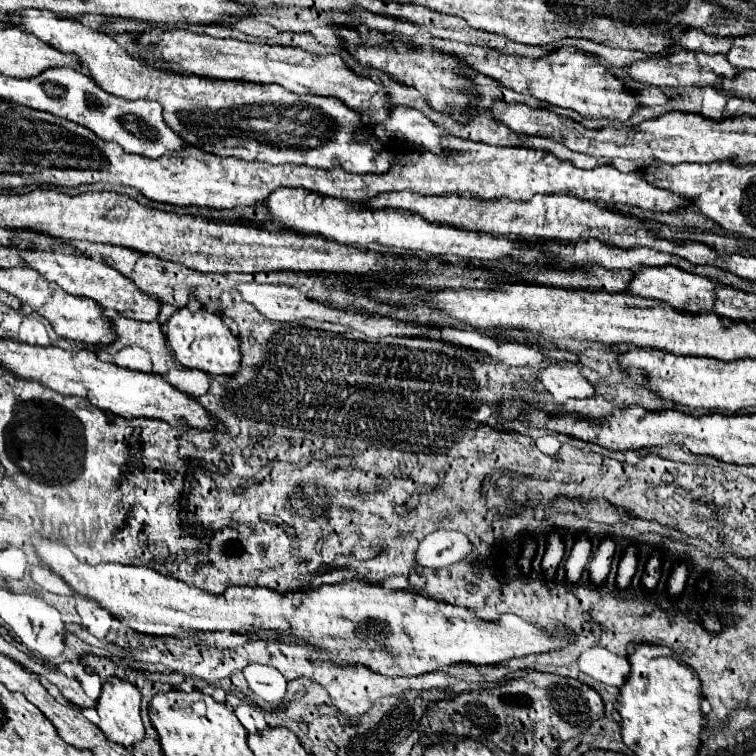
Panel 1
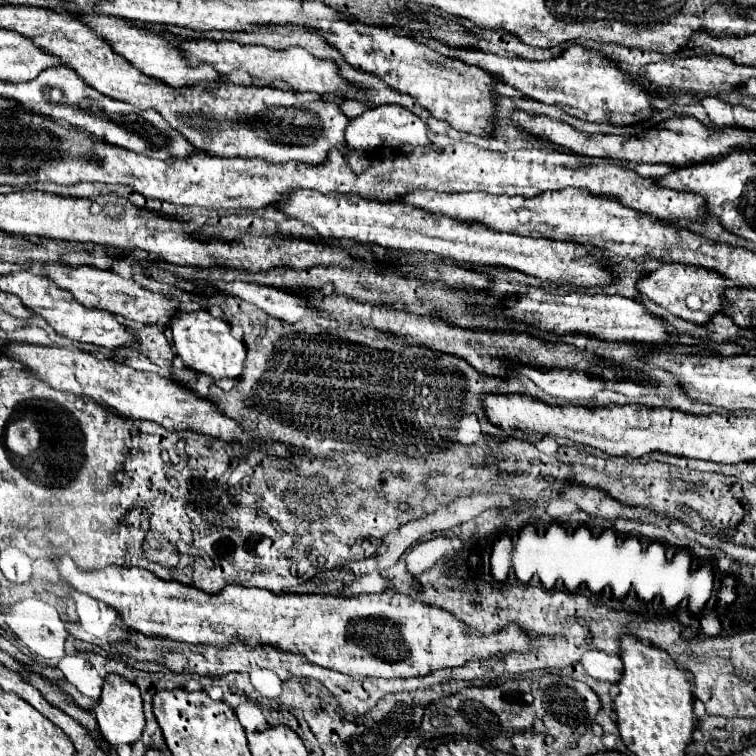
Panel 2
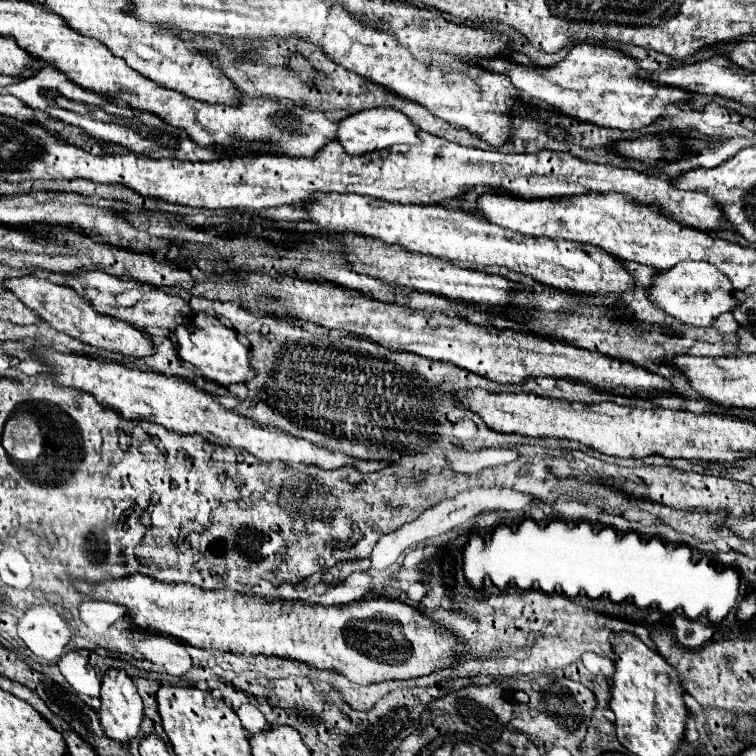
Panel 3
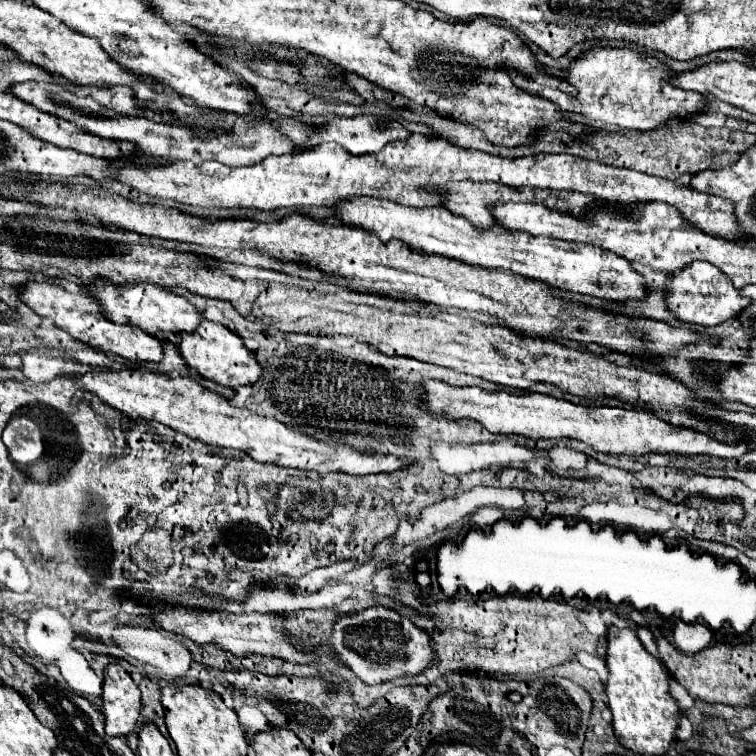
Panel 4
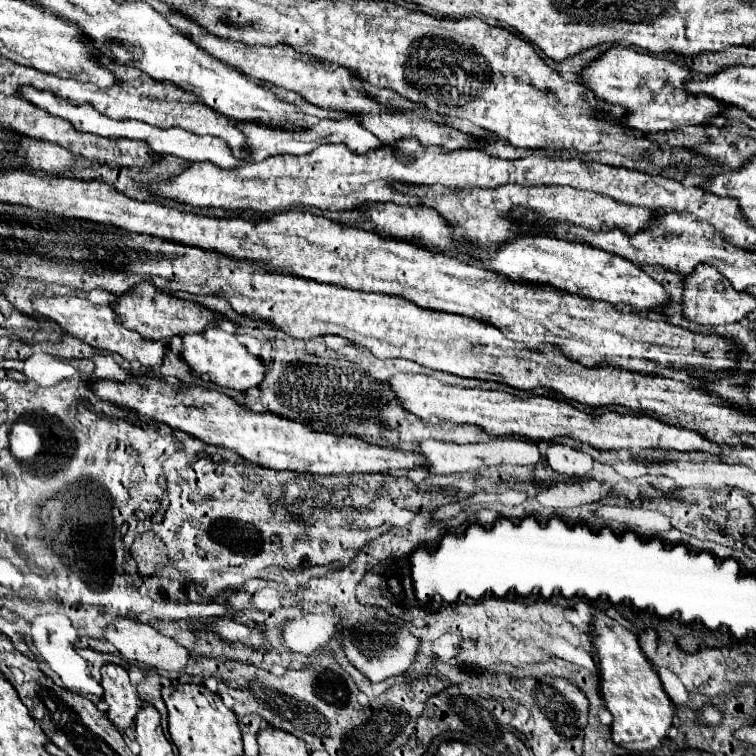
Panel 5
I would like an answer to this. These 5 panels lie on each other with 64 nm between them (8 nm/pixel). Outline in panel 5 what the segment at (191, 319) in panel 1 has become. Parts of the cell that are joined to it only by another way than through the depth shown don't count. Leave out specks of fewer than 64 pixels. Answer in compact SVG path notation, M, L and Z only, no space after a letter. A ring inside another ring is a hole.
M210 326L200 334L182 336L182 358L196 374L206 374L214 384L222 388L234 388L244 392L246 388L258 386L264 378L262 362L238 342L236 334L226 334L218 326Z

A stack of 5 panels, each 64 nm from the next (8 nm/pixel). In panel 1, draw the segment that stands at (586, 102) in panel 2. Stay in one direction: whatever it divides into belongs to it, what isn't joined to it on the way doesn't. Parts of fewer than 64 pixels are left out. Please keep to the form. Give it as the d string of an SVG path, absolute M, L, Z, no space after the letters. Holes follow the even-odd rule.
M576 47L554 48L541 58L504 56L496 50L486 50L476 54L476 70L514 92L528 94L562 108L572 108L584 118L628 120L638 108L638 102L628 94L628 88L606 66L598 64L592 56L588 56L588 52Z

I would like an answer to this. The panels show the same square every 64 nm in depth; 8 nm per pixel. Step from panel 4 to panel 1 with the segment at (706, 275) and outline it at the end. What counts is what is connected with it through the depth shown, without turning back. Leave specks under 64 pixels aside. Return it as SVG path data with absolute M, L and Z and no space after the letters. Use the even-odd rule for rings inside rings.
M648 266L634 272L632 280L628 282L628 294L632 296L644 296L654 300L664 300L666 304L674 306L676 310L690 310L690 312L710 312L714 302L714 286L712 280L706 280L704 276L688 274L676 266Z

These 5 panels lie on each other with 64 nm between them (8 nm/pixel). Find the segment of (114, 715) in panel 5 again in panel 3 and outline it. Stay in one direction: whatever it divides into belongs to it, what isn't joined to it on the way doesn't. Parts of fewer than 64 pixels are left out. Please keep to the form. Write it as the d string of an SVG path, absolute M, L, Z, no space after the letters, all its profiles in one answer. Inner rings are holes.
M110 668L102 678L100 722L104 734L116 742L130 742L138 736L144 720L142 698L124 670Z

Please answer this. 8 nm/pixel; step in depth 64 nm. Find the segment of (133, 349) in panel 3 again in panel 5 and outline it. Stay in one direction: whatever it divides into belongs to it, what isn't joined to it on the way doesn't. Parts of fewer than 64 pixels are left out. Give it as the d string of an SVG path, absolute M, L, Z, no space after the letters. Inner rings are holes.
M38 294L32 296L32 306L34 312L42 318L50 318L54 322L58 322L58 326L76 336L78 340L94 346L96 350L106 350L106 352L116 352L120 354L124 360L132 362L138 360L142 366L160 366L166 354L166 342L164 340L146 340L142 338L138 332L134 330L126 330L122 326L118 326L114 322L114 310L110 306L100 306L100 304L92 304L86 298L78 298L78 296L46 296L46 294Z

